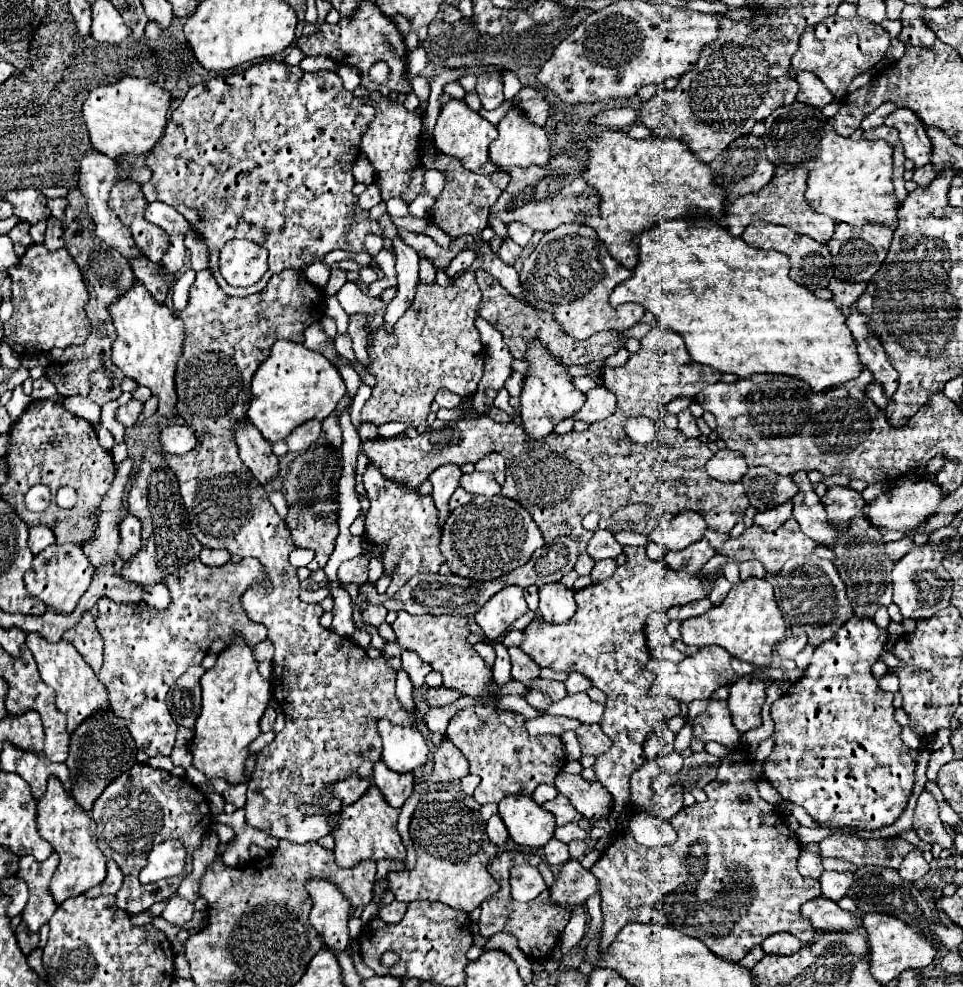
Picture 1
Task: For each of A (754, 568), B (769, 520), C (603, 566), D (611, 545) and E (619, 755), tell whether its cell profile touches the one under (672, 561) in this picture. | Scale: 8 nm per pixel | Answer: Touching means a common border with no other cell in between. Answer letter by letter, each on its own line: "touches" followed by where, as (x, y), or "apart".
A: apart
B: apart
C: apart
D: apart
E: touches (679, 570)

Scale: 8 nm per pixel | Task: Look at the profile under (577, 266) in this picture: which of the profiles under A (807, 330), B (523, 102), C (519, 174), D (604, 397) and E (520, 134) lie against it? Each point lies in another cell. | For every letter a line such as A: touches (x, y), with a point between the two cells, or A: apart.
A: touches (614, 288)
B: apart
C: touches (559, 225)
D: apart
E: apart

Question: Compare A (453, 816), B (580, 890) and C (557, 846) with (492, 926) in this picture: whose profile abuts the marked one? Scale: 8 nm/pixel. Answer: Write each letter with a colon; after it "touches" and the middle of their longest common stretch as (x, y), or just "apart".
A: touches (493, 878)
B: touches (549, 896)
C: touches (548, 863)

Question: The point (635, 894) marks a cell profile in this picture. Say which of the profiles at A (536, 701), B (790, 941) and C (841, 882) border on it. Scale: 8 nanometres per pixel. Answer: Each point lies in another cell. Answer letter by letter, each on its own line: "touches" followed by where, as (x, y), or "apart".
A: apart
B: touches (786, 933)
C: touches (820, 887)

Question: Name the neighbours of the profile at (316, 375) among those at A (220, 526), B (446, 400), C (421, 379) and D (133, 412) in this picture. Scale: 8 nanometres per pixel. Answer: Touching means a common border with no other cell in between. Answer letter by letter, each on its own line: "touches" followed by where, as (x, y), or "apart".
A: touches (257, 369)
B: apart
C: apart
D: apart

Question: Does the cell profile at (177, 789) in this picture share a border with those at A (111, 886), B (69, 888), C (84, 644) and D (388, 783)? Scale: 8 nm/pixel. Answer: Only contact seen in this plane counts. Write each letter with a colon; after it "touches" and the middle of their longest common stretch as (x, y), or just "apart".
A: touches (121, 872)
B: touches (95, 836)
C: apart
D: apart

